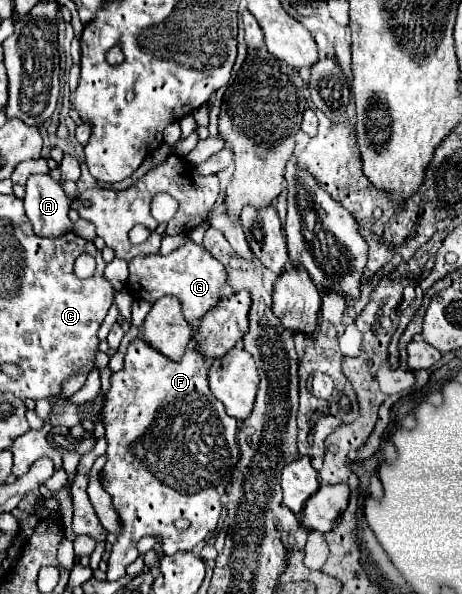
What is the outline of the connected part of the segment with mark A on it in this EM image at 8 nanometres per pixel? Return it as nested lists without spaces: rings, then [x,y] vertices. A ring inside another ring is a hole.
[[[49,173],[27,179],[27,195],[23,201],[25,213],[39,237],[59,237],[73,229],[69,219],[71,199],[63,191],[63,185]]]

